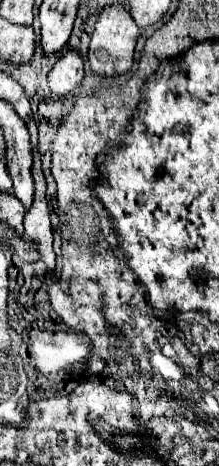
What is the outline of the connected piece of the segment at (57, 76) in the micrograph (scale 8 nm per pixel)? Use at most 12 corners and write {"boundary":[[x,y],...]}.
{"boundary":[[64,50],[48,74],[56,98],[70,96],[84,76],[82,56]]}

